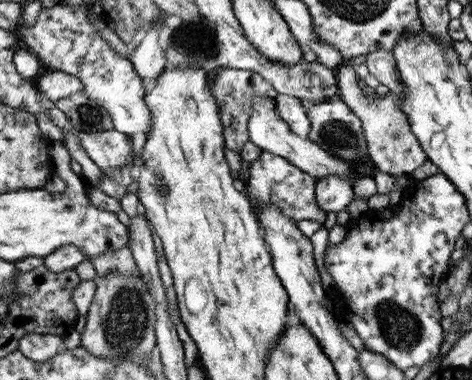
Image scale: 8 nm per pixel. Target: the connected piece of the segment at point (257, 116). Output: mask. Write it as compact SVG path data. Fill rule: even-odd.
M262 95L252 98L252 114L250 114L248 122L248 136L250 136L249 140L262 150L287 158L289 162L299 166L300 170L306 171L316 179L328 176L328 174L334 174L340 178L349 178L350 173L354 171L349 162L334 157L333 154L329 154L324 148L316 145L316 142L292 132L288 122L284 121L284 118L276 110L276 101L272 99L272 96Z

